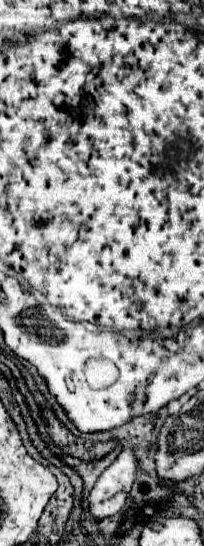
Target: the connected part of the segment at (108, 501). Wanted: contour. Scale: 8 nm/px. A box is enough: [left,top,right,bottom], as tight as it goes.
[88,449,138,521]

